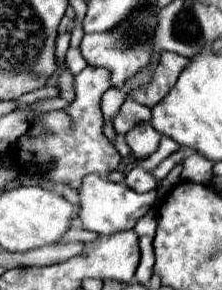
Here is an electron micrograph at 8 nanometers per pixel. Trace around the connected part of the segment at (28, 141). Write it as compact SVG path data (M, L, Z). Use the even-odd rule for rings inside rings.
M85 67L75 75L75 101L65 109L75 121L67 135L43 135L37 127L31 127L17 143L19 161L25 165L39 165L41 169L55 169L53 181L59 185L71 185L77 189L81 179L89 173L111 173L121 163L121 155L113 149L109 139L103 135L103 115L99 109L101 95L111 89L111 75L103 67Z

